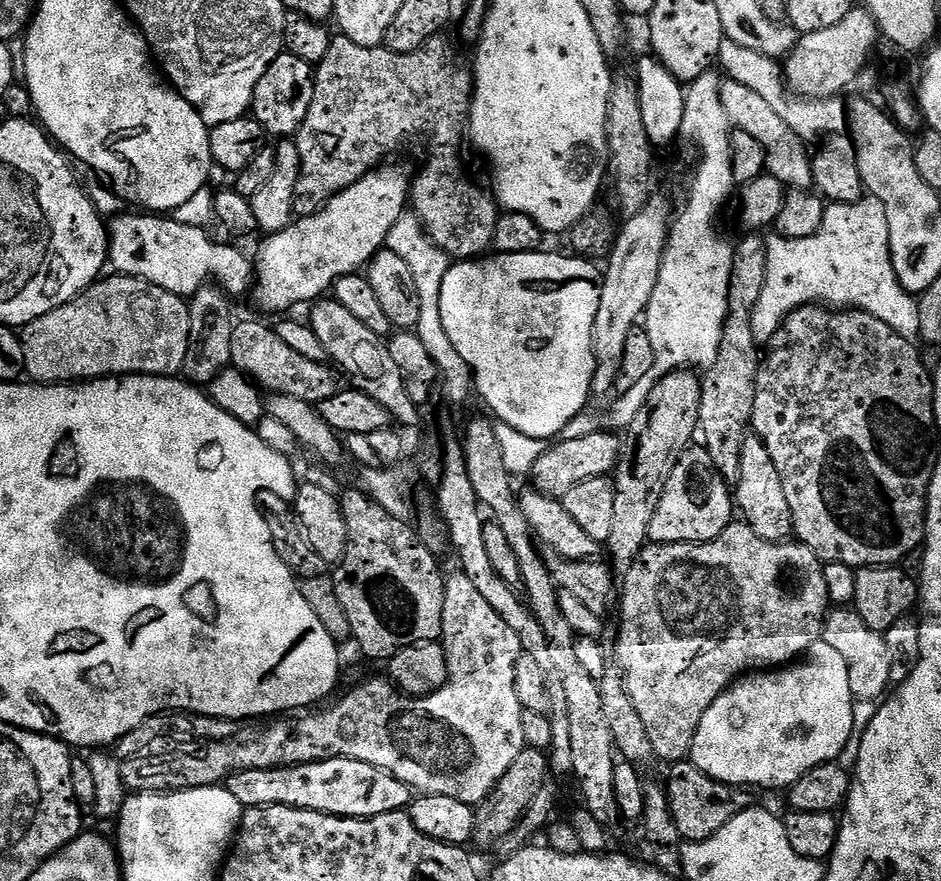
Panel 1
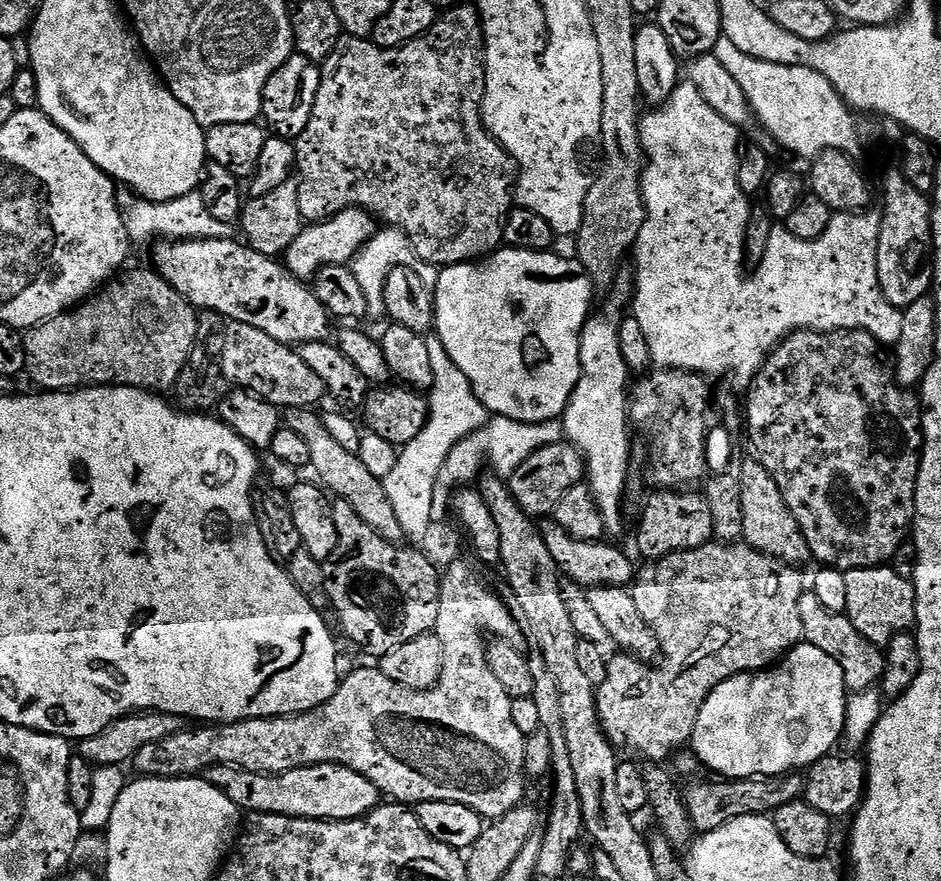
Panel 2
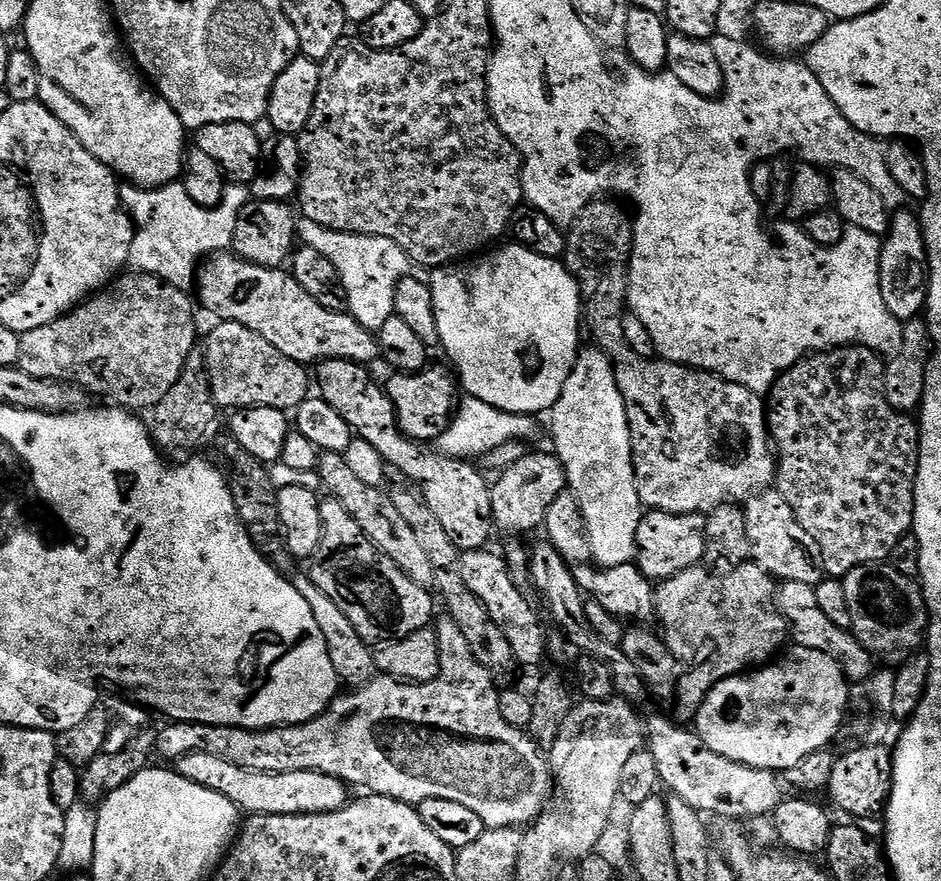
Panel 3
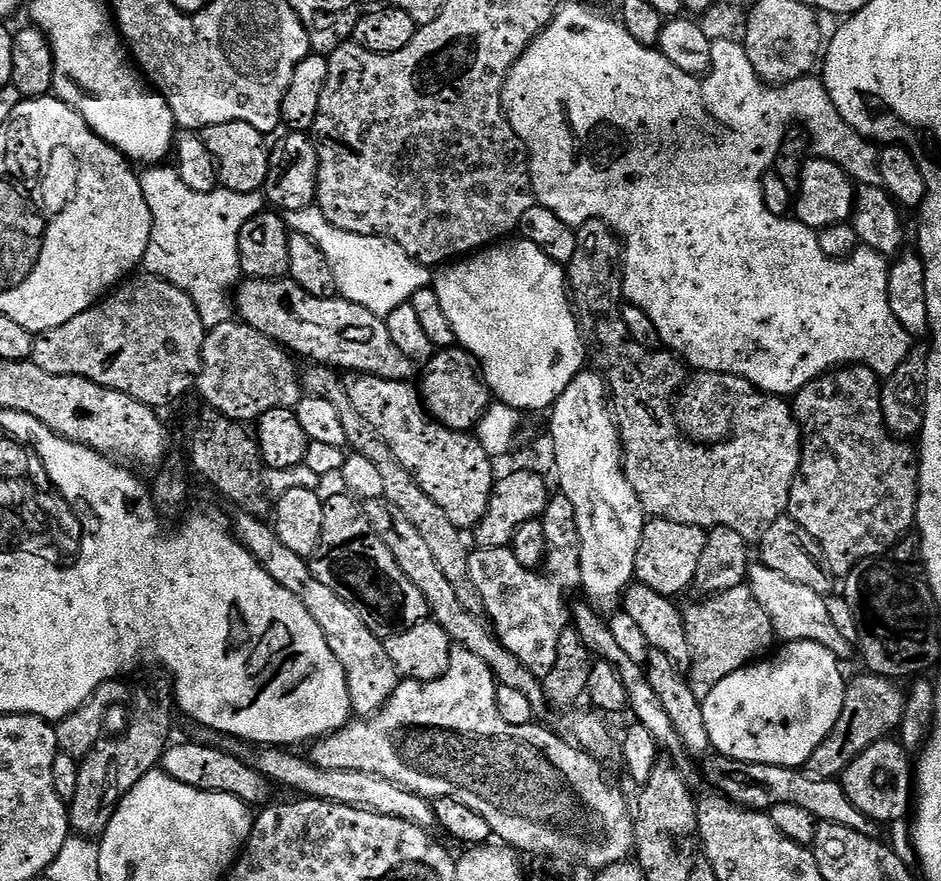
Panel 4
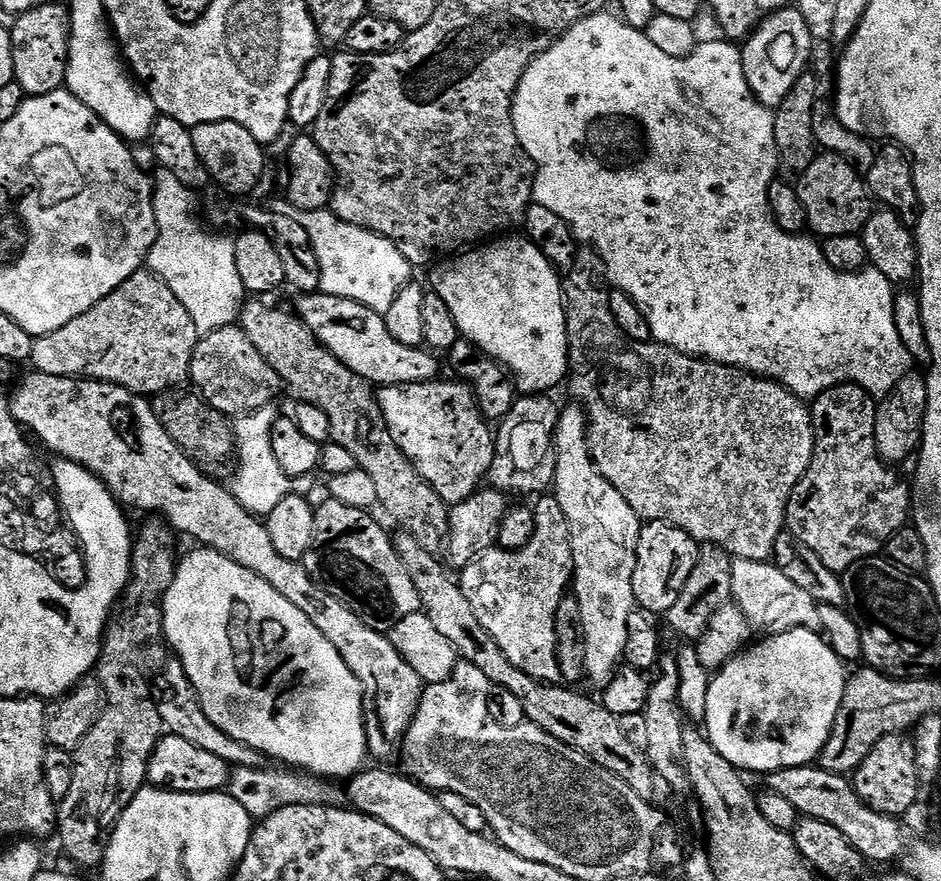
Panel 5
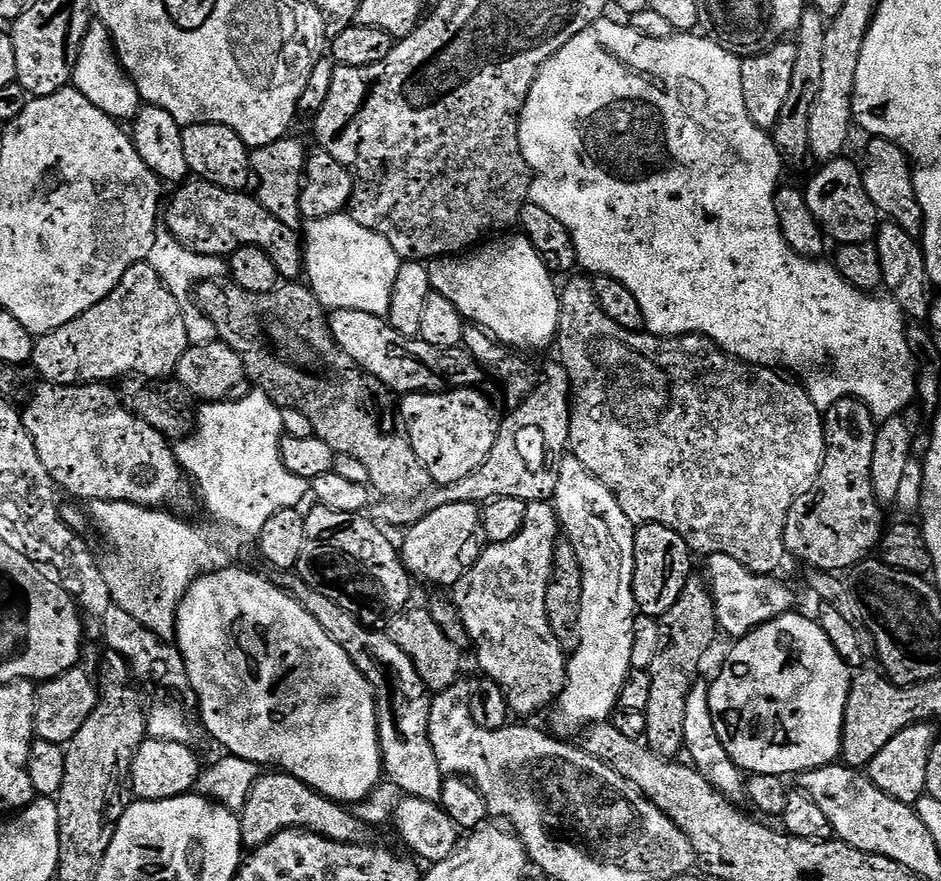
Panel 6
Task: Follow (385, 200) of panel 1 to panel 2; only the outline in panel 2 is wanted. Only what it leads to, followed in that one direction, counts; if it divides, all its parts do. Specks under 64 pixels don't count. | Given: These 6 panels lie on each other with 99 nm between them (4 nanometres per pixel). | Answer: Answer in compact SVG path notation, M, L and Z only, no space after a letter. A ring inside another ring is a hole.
M347 208L328 220L309 223L288 247L286 267L298 279L311 281L326 266L351 265L353 258L367 246L377 231L378 224L372 213L365 212L362 208Z

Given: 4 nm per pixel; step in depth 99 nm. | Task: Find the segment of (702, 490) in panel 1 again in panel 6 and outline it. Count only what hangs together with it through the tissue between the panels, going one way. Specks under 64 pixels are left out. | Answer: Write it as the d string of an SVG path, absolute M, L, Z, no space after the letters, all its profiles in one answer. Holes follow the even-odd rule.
M641 524L634 538L634 598L639 615L661 617L678 602L678 594L693 575L694 553L674 530L661 524Z

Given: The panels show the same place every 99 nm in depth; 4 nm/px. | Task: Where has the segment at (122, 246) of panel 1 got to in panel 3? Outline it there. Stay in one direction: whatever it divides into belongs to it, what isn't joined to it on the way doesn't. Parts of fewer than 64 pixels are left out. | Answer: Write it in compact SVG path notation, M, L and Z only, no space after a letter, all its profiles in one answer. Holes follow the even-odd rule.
M221 251L203 261L198 272L199 284L202 308L204 303L205 310L220 316L216 318L221 321L233 320L262 334L266 342L299 364L352 360L368 366L371 360L381 359L380 342L373 329L363 328L347 311L335 312L319 304L296 281L295 275L283 267L268 268L231 251Z

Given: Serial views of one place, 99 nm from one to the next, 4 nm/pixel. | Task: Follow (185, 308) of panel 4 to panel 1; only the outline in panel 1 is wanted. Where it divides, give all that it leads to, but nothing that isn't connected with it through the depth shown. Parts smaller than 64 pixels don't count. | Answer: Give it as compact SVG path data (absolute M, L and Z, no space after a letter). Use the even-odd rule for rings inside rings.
M105 275L91 284L68 304L58 306L50 310L50 314L42 314L42 318L24 325L20 341L26 354L24 371L29 381L37 384L70 384L110 376L175 377L183 369L190 346L189 301L145 280L111 275Z

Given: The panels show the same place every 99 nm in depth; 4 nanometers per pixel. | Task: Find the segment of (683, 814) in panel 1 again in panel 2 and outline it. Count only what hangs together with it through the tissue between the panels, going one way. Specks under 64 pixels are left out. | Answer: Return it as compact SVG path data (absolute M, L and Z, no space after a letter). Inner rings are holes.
M799 771L787 772L781 776L751 776L745 780L708 778L705 784L687 785L684 792L686 810L690 814L693 829L697 833L718 830L739 816L768 816L776 812L778 806L794 802L804 795L804 776Z

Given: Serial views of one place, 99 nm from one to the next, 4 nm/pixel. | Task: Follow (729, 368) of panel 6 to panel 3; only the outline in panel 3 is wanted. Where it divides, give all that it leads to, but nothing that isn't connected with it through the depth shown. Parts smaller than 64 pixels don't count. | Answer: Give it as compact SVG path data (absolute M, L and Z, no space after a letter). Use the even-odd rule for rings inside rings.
M597 198L592 203L586 205L584 213L575 224L571 225L567 233L568 250L564 253L562 260L569 272L576 277L582 295L582 316L586 321L586 328L592 331L595 347L605 352L612 359L616 370L616 381L622 390L622 396L628 407L628 421L632 427L632 461L636 471L636 485L640 491L640 502L645 509L657 512L669 512L670 514L694 514L699 512L707 514L713 512L718 506L731 504L733 502L747 502L771 489L778 480L778 453L772 443L772 437L768 430L768 414L766 411L766 400L759 392L751 392L746 386L735 384L729 380L723 380L721 376L715 376L713 372L706 372L699 368L688 368L685 364L676 364L672 360L661 358L649 358L639 356L626 342L624 333L624 318L626 315L626 301L628 299L628 269L632 258L633 248L633 217L624 213L624 208L612 198ZM724 436L736 440L736 445L732 448L732 464L724 457L724 452L720 447L724 444Z

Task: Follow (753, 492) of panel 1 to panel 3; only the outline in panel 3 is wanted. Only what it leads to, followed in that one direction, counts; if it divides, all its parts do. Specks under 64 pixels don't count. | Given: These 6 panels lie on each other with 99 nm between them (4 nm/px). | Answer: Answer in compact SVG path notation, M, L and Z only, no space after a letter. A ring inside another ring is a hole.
M769 490L749 501L744 508L744 517L746 518L746 534L750 534L750 546L752 547L752 560L762 570L766 570L777 581L783 582L806 582L810 585L821 584L826 578L824 563L822 562L822 550L806 530L802 530L802 522L790 510L790 502L779 490Z

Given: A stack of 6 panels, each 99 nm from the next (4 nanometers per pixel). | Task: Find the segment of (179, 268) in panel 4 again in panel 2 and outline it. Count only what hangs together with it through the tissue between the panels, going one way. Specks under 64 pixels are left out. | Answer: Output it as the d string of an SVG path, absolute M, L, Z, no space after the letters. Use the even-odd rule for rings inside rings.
M120 188L116 192L116 205L122 214L123 226L126 228L129 241L144 242L152 238L158 239L225 239L231 235L231 227L211 217L202 201L199 191L183 195L182 198L170 199L164 203L156 203L137 195L131 189Z

